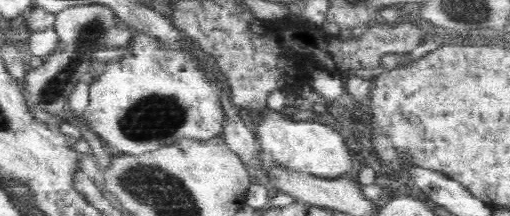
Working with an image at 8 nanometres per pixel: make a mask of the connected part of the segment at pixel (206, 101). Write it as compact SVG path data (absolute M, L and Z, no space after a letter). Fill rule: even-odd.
M133 32L130 47L135 56L129 56L121 64L107 64L103 75L90 84L90 105L81 114L103 143L121 152L143 153L171 144L178 138L207 140L221 133L224 118L216 95L218 88L208 80L208 76L204 76L182 54L169 52L161 48L154 38L138 32Z

